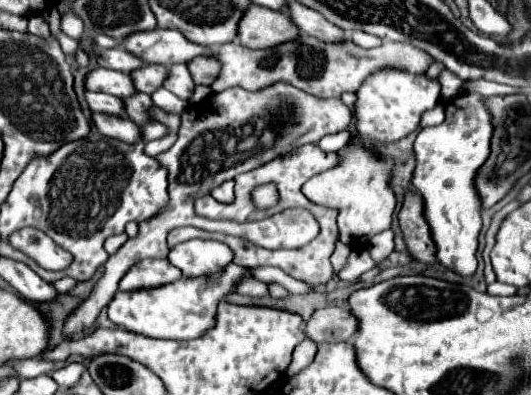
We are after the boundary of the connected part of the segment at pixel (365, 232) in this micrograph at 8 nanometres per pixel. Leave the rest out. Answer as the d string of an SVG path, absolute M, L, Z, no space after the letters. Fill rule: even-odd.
M359 145L345 147L337 153L339 163L325 173L315 175L303 185L303 193L309 201L339 211L339 239L351 247L363 247L373 235L391 227L395 197L387 185L391 161L385 157L373 157Z

